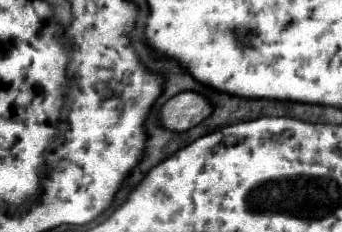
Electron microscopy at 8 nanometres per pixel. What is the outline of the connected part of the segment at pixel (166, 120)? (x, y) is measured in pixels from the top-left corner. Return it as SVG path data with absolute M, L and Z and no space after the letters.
M186 91L168 99L162 105L158 113L158 121L162 129L182 133L202 123L210 113L212 113L212 105L202 95L194 91Z

